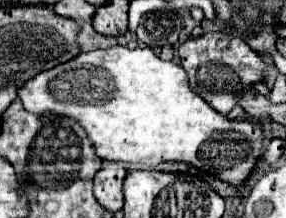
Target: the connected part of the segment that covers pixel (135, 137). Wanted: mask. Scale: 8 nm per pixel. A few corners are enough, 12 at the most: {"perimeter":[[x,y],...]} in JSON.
{"perimeter":[[148,47],[80,53],[18,91],[108,161],[240,185],[260,125],[230,121]]}

